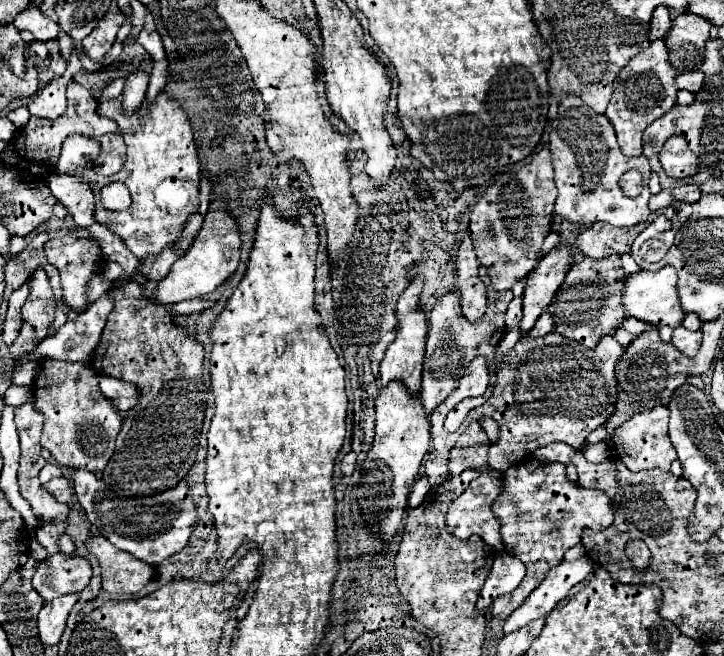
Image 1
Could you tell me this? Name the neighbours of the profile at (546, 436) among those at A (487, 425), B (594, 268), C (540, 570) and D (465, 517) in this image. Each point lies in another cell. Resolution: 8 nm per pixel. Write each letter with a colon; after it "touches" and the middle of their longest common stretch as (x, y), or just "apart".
A: touches (498, 426)
B: touches (579, 342)
C: touches (512, 465)
D: touches (496, 469)

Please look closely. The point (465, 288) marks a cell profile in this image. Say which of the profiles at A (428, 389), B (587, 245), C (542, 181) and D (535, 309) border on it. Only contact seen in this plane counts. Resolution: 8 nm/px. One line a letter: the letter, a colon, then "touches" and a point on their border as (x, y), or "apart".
A: touches (486, 299)
B: apart
C: touches (472, 246)
D: apart

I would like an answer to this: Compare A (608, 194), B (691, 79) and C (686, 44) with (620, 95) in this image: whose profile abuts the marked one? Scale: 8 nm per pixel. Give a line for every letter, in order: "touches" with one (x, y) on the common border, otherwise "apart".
A: touches (617, 140)
B: touches (674, 82)
C: touches (668, 56)

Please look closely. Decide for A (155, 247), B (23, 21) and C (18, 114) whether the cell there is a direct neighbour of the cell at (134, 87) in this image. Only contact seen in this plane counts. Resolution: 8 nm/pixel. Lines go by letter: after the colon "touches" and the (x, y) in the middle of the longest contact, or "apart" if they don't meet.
A: touches (123, 110)
B: apart
C: apart

